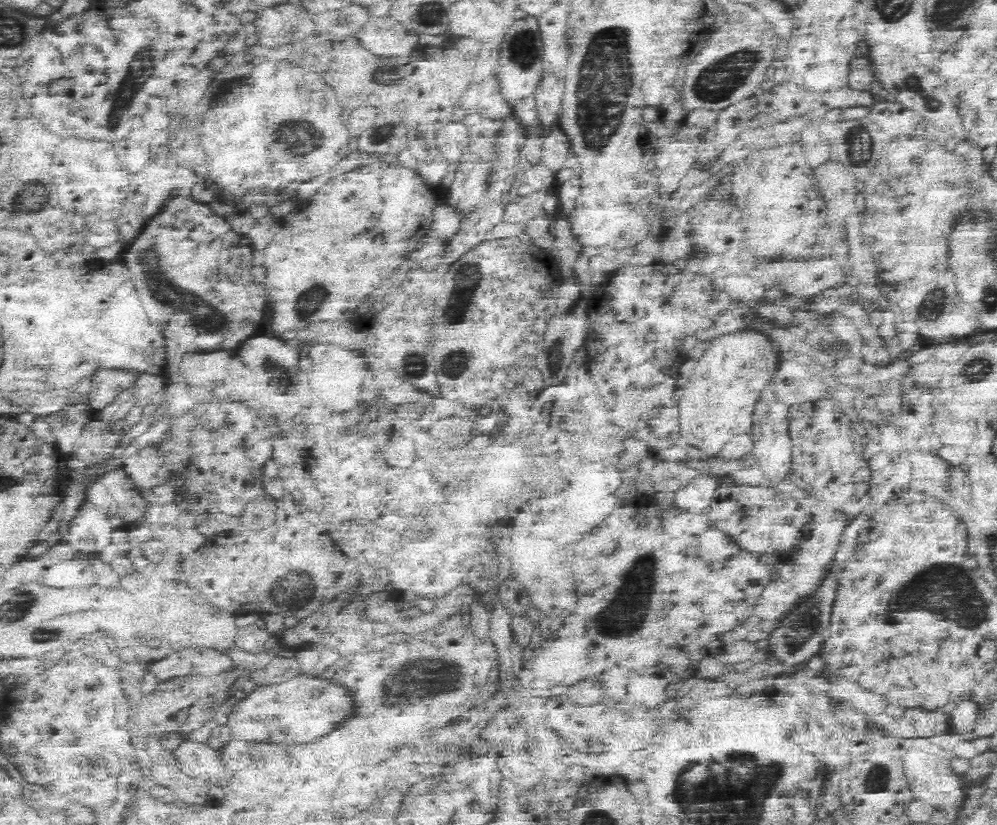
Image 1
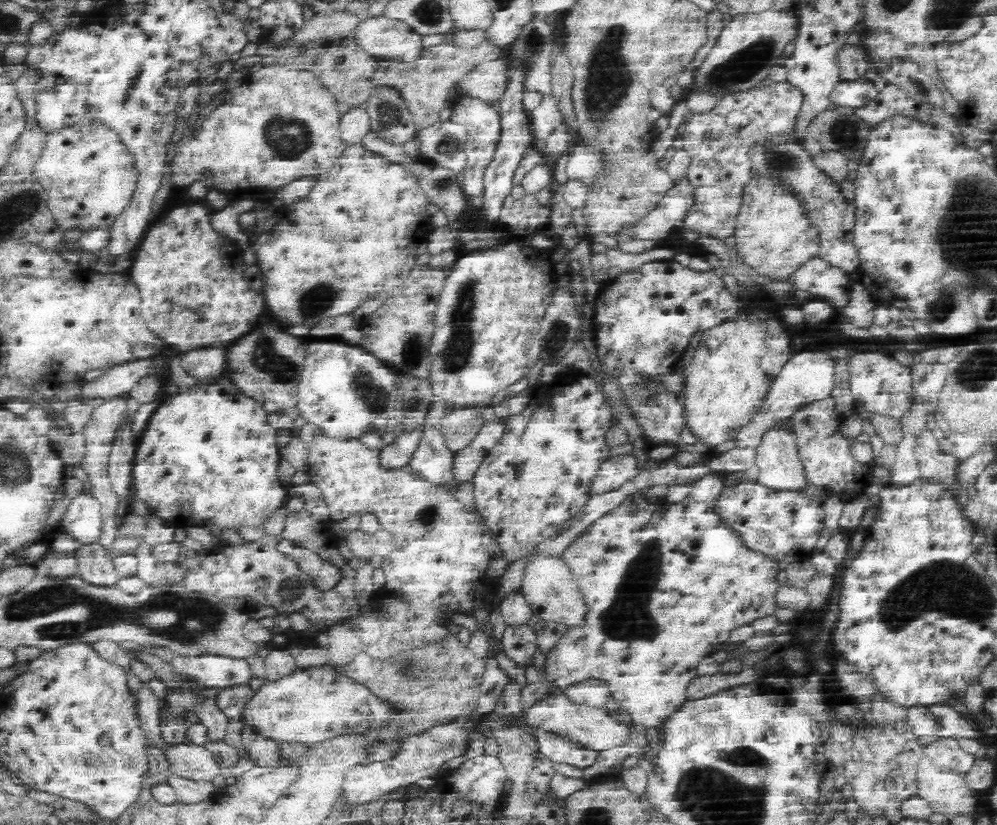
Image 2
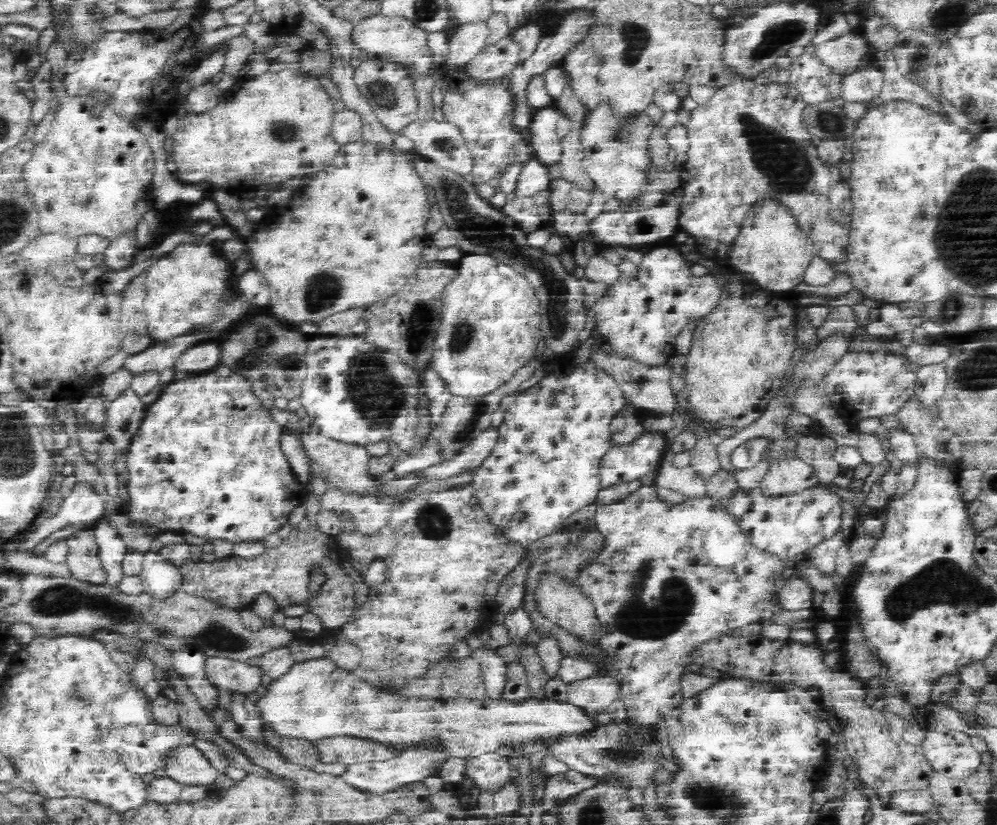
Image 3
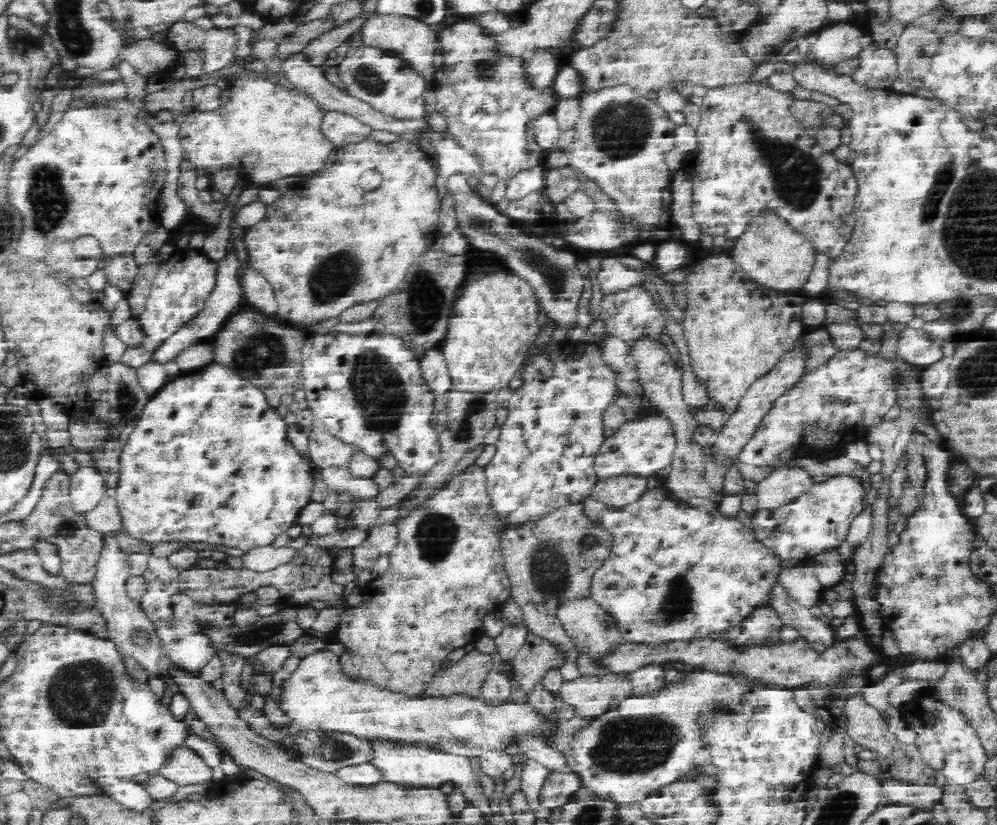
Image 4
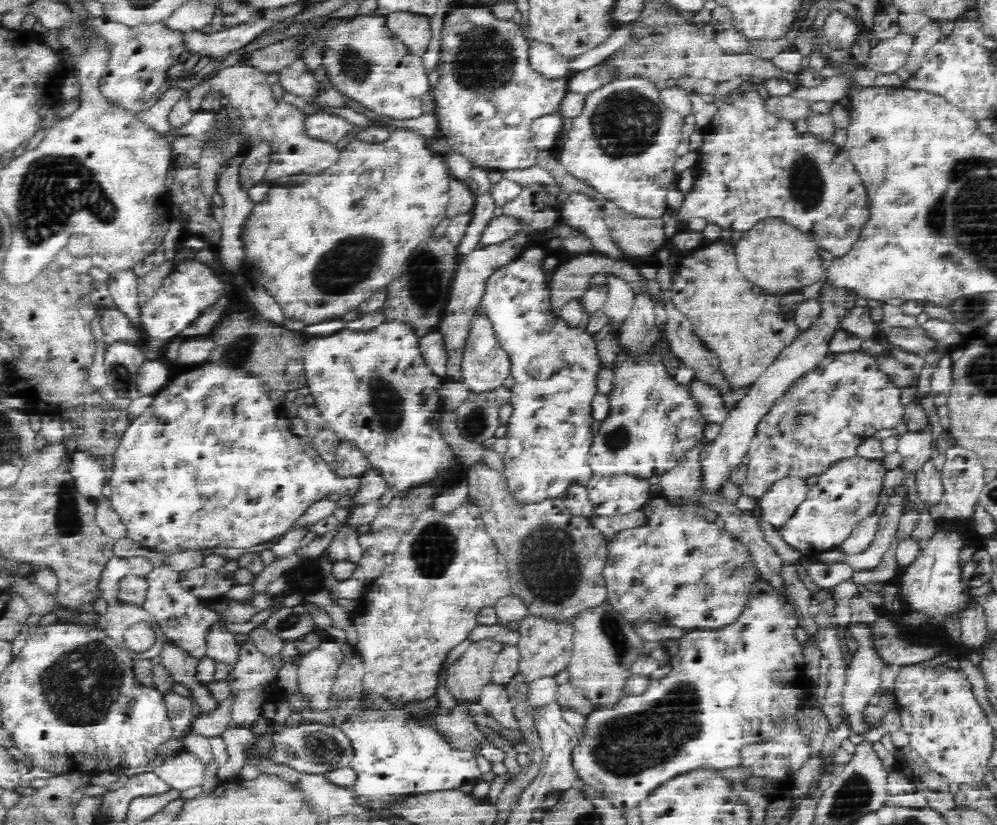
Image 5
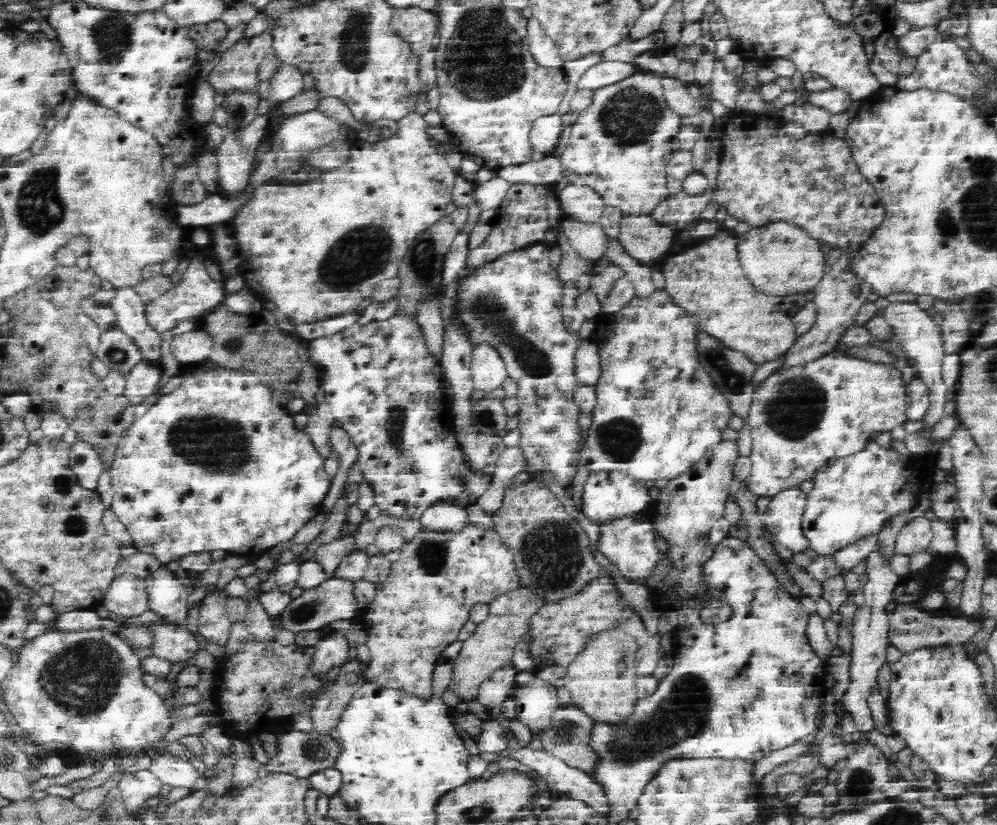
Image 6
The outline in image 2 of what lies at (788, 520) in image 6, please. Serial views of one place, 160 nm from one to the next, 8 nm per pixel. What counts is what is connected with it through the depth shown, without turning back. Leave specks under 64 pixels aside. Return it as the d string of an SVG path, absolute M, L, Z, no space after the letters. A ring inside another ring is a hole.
M784 422L775 423L768 430L759 445L755 448L754 480L771 491L809 491L807 481L803 473L803 466L798 458L797 444L793 432Z

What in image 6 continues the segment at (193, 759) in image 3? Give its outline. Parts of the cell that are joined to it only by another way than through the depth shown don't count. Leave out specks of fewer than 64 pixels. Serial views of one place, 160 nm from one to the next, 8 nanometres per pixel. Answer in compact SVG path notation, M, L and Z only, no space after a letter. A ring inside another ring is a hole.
M169 753L158 756L148 767L149 771L158 777L166 789L189 788L198 782L202 776L190 761L178 758Z

